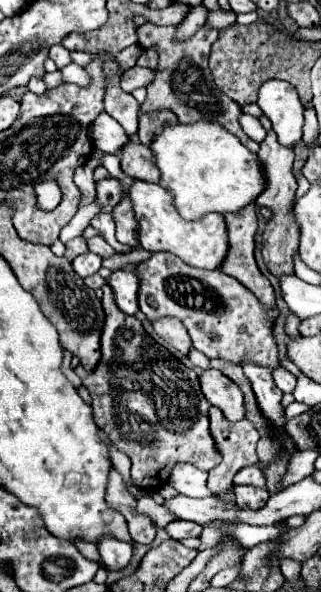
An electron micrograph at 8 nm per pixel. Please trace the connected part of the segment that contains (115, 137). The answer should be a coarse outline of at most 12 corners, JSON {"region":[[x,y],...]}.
{"region":[[104,111],[92,121],[90,137],[106,153],[118,153],[130,139]]}

